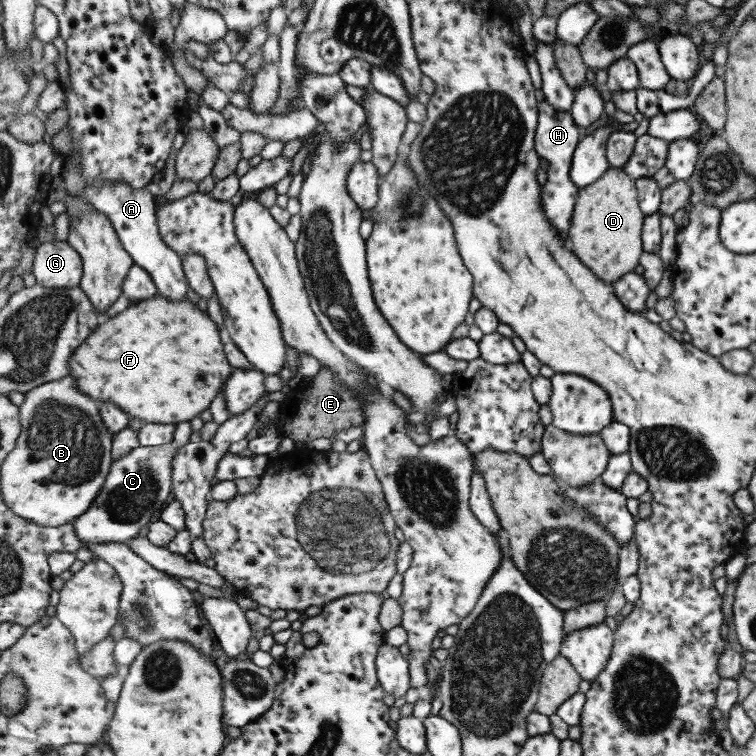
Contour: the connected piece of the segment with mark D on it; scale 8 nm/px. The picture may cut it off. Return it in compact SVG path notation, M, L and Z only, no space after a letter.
M612 167L597 182L580 189L569 238L575 252L583 256L583 262L595 275L615 284L639 266L645 253L642 239L645 224L646 214L640 207L636 181L624 169Z

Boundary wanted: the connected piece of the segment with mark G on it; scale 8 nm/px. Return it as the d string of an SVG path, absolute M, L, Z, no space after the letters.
M55 239L36 246L32 273L43 287L73 288L82 283L84 262L69 242Z

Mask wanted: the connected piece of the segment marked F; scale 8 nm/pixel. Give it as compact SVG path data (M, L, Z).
M161 294L153 299L145 300L133 304L128 310L121 312L118 316L111 318L109 321L100 323L96 332L71 356L71 376L77 382L77 388L81 392L85 392L87 396L91 396L96 402L113 402L117 404L120 410L123 410L130 418L139 419L143 424L169 424L178 425L185 421L193 421L201 412L207 410L211 406L211 402L221 393L223 386L229 380L234 367L229 362L227 354L225 354L224 343L220 336L219 324L211 319L208 314L203 314L195 304L191 302L176 302L164 298Z

